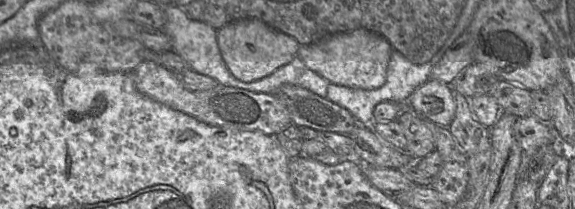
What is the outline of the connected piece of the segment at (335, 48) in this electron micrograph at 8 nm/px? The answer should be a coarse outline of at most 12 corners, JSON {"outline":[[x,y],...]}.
{"outline":[[367,29],[336,33],[297,55],[330,83],[384,85],[393,47]]}

